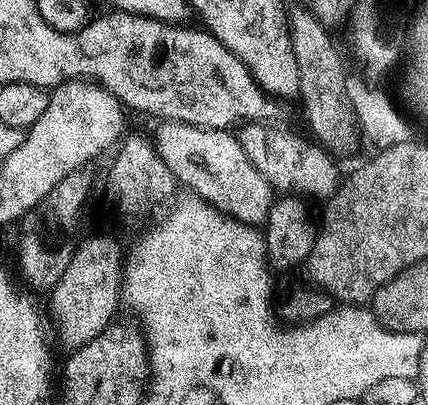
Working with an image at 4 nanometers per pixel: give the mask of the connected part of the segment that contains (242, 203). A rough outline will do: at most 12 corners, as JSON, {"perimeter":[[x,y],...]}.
{"perimeter":[[162,121],[179,186],[258,227],[275,190],[230,129]]}

